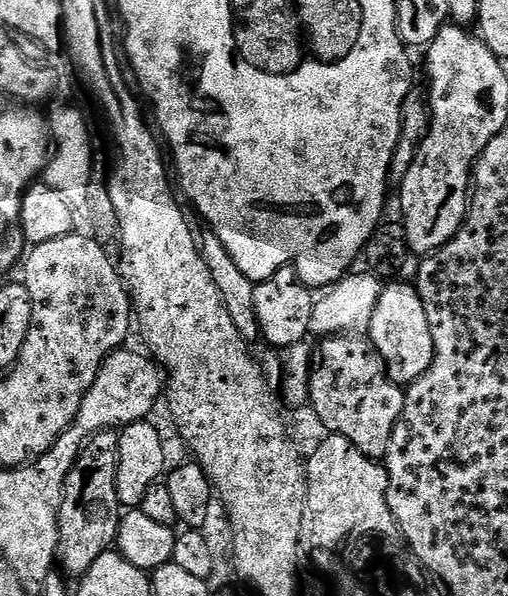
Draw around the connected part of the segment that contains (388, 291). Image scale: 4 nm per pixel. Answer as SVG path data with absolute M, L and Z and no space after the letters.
M388 281L377 300L369 327L369 341L381 356L389 380L406 388L433 364L433 332L429 332L429 319L425 317L425 304L421 304L418 290L410 281L399 281Z

